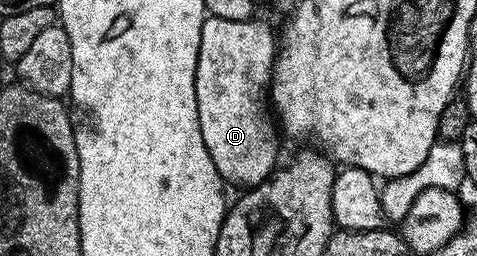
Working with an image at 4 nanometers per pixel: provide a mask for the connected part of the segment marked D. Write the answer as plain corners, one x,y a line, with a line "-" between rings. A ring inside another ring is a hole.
208,16
202,26
196,67
202,142
206,142
220,177
229,185
237,184
240,190
264,183
278,167
276,155
280,152
281,137
270,111
272,66
277,51
277,33
272,33
271,26
259,18
230,22

